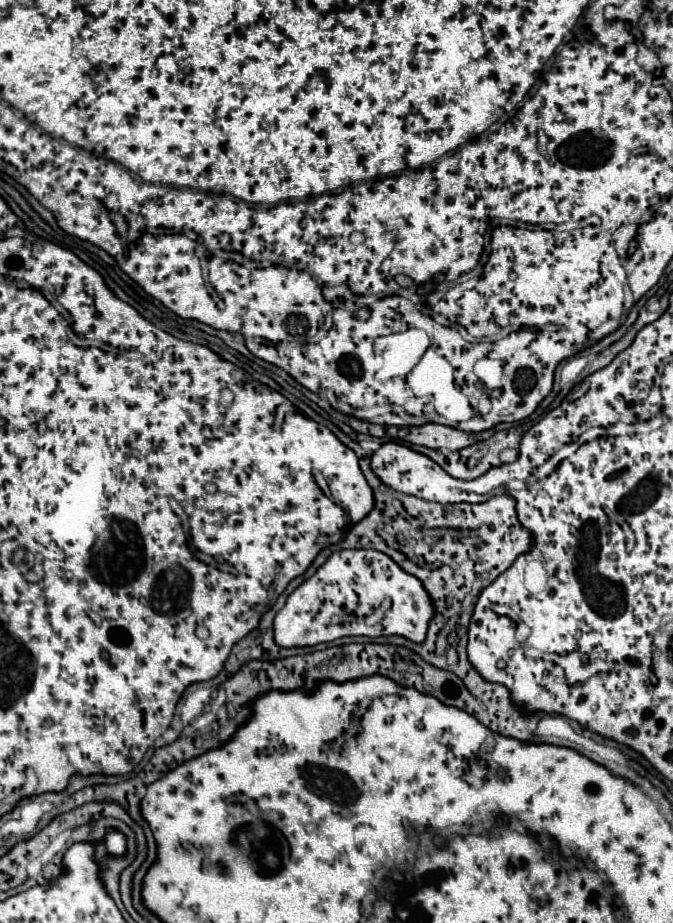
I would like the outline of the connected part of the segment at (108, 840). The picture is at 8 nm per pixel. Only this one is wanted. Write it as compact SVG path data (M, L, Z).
M111 830L111 832L105 836L105 840L103 840L101 844L105 846L107 854L119 856L119 854L123 854L123 852L125 852L125 838L123 838L123 834L121 834L121 832Z

